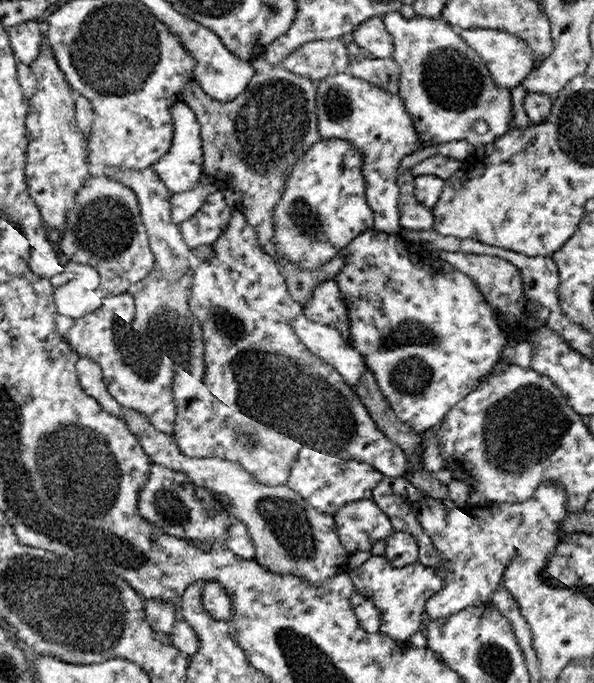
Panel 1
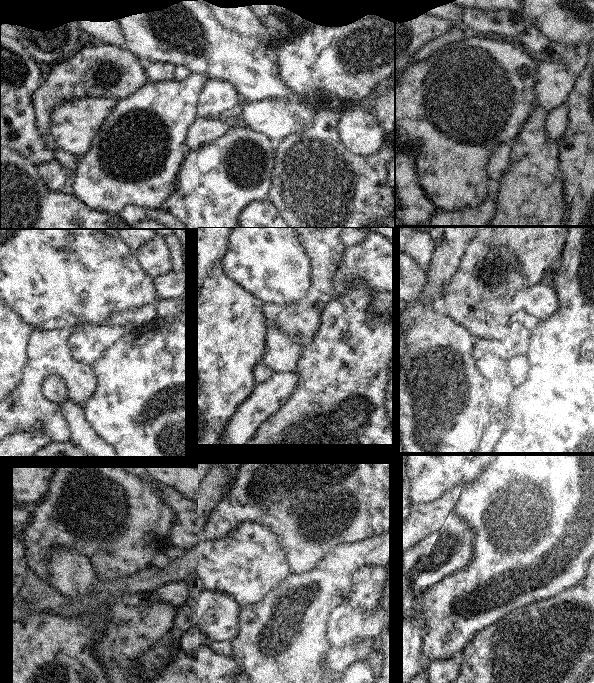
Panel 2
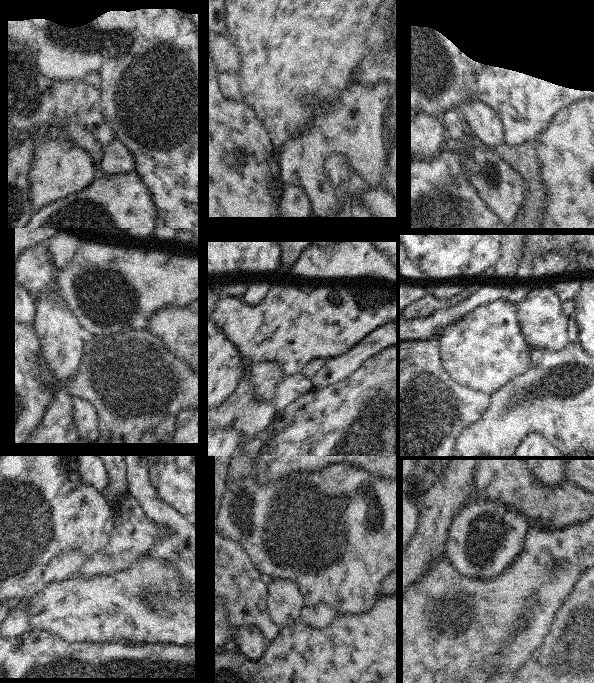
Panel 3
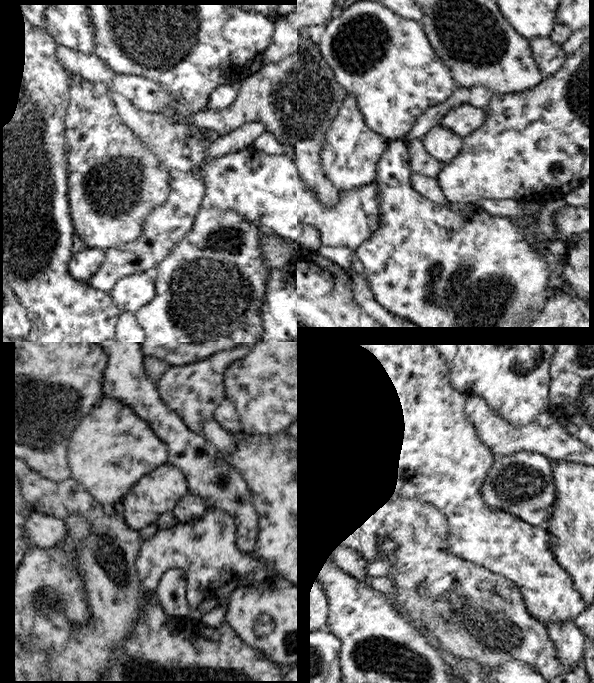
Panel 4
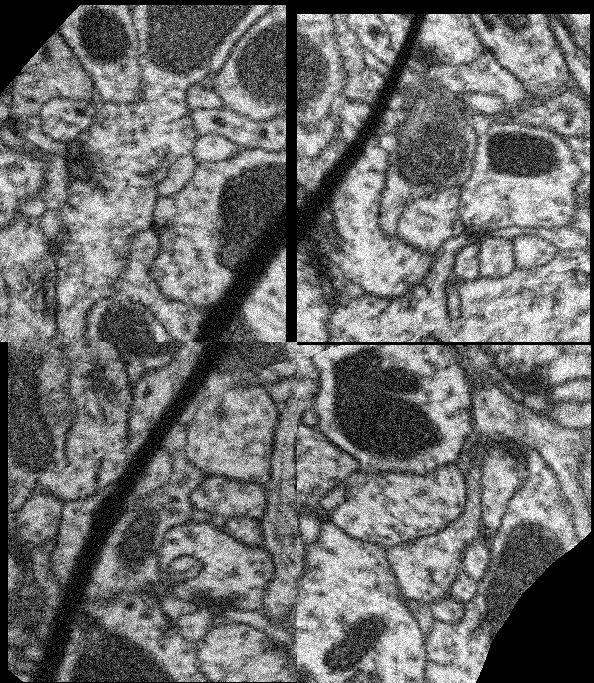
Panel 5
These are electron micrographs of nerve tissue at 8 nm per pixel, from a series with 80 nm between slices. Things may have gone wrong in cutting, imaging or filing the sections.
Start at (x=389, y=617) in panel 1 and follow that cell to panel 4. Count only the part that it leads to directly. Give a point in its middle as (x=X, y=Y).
(x=208, y=553)

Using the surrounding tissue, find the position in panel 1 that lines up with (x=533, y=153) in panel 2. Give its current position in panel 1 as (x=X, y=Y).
(x=54, y=111)

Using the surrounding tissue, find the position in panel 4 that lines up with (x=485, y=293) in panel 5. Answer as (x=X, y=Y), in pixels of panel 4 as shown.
(x=454, y=175)

